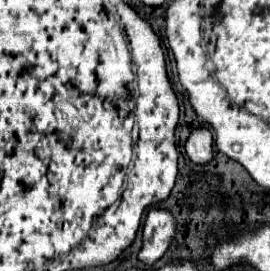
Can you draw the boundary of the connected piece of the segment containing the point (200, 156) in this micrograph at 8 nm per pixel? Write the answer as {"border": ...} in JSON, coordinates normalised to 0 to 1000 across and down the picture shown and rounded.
{"border":[[[719,476],[689,520],[689,565],[704,579],[711,601],[726,609],[763,609],[785,594],[793,579],[793,550],[785,550],[785,491],[778,476]]]}

